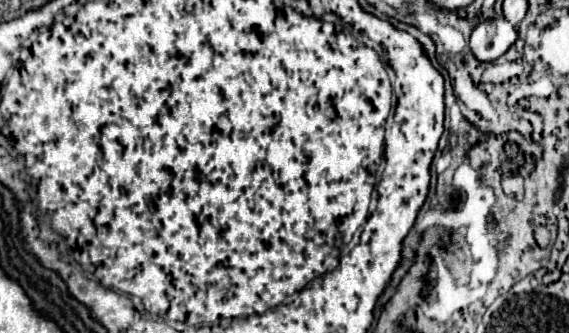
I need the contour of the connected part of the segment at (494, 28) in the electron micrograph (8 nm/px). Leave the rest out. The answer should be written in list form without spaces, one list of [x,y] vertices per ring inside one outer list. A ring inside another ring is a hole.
[[[486,20],[478,24],[470,36],[470,50],[478,62],[492,62],[500,58],[518,38],[516,26],[506,20]]]

